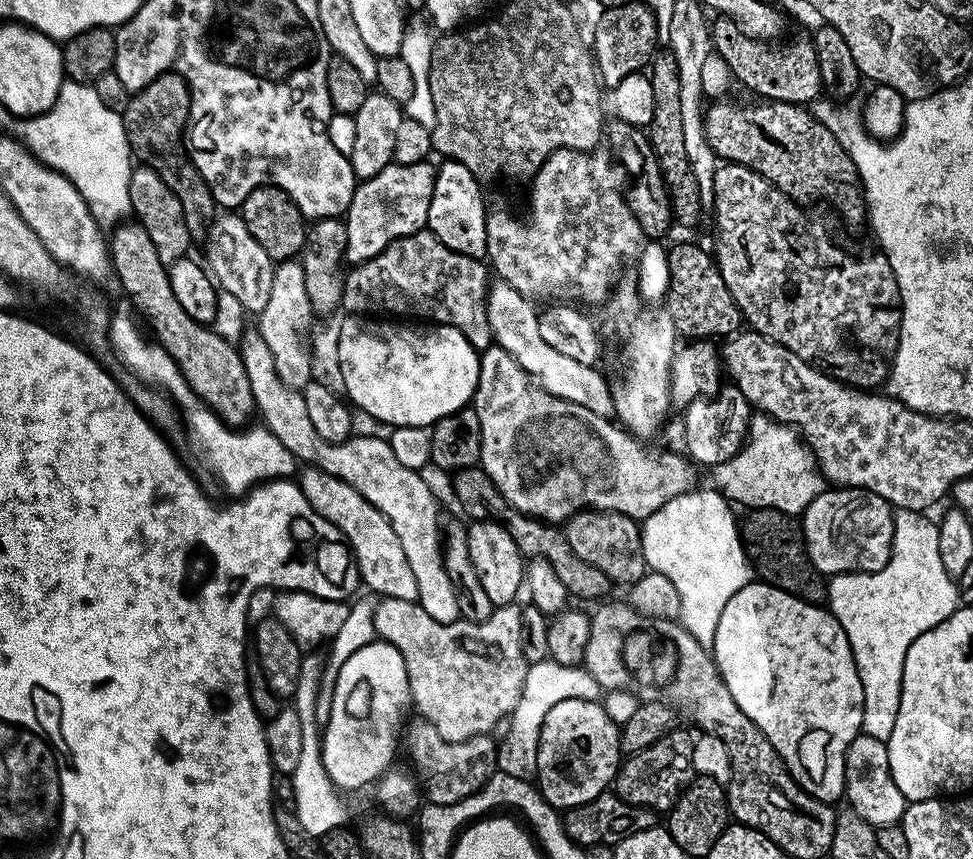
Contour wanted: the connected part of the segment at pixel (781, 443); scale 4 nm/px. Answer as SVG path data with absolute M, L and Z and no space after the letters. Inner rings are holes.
M763 414L753 415L752 423L748 426L748 439L739 454L726 462L715 465L716 484L736 504L748 504L749 509L777 508L785 514L802 514L806 506L819 492L825 491L826 481L816 467L816 458L808 445L804 443L799 431L787 424L779 424L771 416Z

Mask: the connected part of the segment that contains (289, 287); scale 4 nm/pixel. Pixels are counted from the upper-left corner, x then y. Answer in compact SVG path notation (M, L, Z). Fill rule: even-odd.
M295 259L281 260L275 265L272 297L266 304L264 312L259 313L258 320L260 320L258 331L274 358L275 372L284 385L301 391L312 379L311 347L308 338L296 340L292 332L296 332L296 328L310 328L314 313L310 306L310 298L306 298L304 271Z

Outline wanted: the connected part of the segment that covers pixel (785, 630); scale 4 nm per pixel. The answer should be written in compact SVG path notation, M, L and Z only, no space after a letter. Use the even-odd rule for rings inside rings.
M753 582L742 586L742 590L738 590L738 594L734 594L734 598L730 598L730 602L726 602L726 610L722 610L722 618L714 621L714 627L716 629L712 632L712 644L710 643L712 658L716 661L716 669L720 671L725 686L730 690L730 698L734 698L734 702L738 702L738 710L742 710L742 714L746 714L746 718L750 718L750 722L754 722L758 726L758 730L762 730L762 734L766 734L770 746L774 746L774 750L788 767L789 774L798 782L798 786L802 790L806 790L806 794L818 798L823 804L835 805L836 799L839 796L841 799L846 792L844 759L848 753L850 742L854 742L854 738L861 735L862 710L864 709L862 678L858 678L858 666L854 662L854 654L850 650L850 642L846 638L844 627L839 624L827 607L811 604L809 600L792 596L788 592L783 592L781 588L763 582Z

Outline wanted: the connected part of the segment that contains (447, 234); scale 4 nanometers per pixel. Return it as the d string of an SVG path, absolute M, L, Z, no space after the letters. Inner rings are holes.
M445 159L444 165L436 168L436 185L430 198L427 231L447 246L463 256L483 257L486 244L486 201L480 193L481 181L462 162Z

